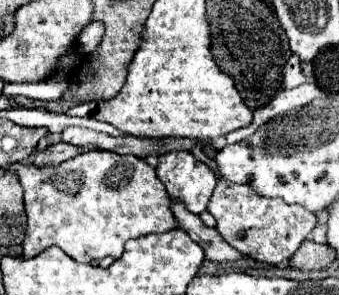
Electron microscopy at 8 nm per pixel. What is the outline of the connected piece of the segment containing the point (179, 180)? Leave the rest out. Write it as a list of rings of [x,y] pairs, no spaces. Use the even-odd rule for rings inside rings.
[[[190,151],[162,155],[156,173],[170,197],[182,199],[196,215],[206,211],[208,199],[216,187],[216,175],[208,165],[194,159]]]

